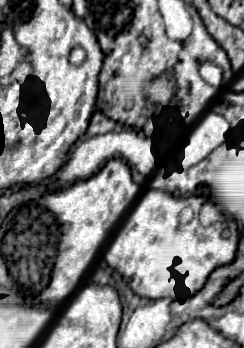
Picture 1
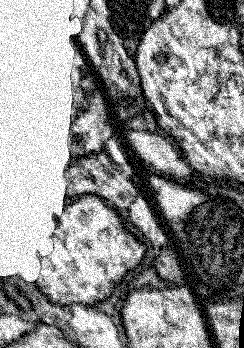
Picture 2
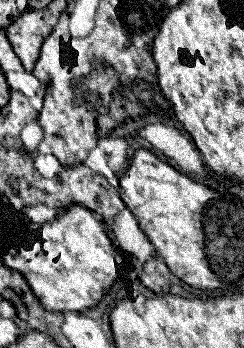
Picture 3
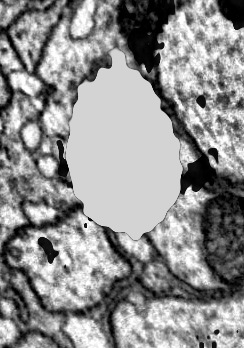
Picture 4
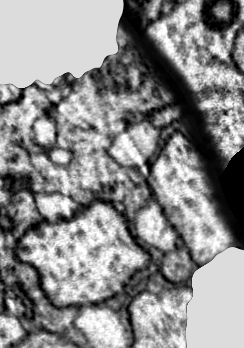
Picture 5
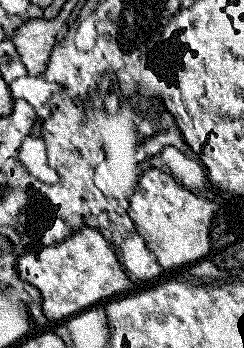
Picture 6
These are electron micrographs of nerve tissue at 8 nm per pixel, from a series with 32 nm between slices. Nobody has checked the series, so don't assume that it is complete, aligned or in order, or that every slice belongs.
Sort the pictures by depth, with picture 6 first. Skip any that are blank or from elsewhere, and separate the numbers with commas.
6, 5, 4, 3, 2, 1

